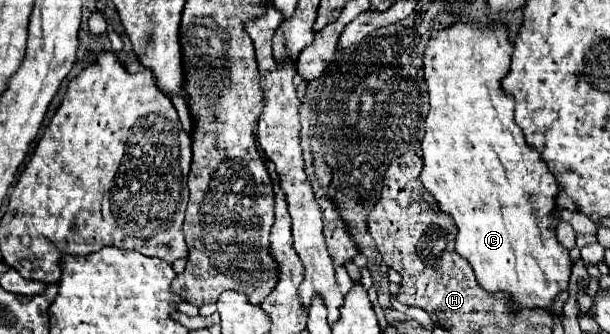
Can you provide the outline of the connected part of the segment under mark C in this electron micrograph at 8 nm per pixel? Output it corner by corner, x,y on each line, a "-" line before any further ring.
454,23
432,35
424,53
430,111
422,139
422,183
436,197
440,209
454,219
458,227
456,253
470,263
478,285
486,293
504,293
510,299
508,309
512,313
524,307
550,311
552,299
568,287
572,257
556,237
560,223
556,211
556,179
514,123
514,97
502,91
502,79
510,69
510,55
512,43
508,41
508,29
504,25

